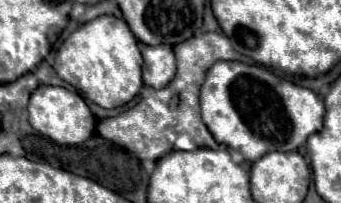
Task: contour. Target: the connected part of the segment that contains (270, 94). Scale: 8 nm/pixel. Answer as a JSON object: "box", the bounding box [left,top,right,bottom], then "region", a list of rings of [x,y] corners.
{"box":[201,62,323,162],"region":[[[217,62],[201,86],[201,116],[219,144],[225,144],[249,162],[267,152],[291,152],[323,128],[323,98],[313,90],[277,78],[261,66],[243,62]]]}

